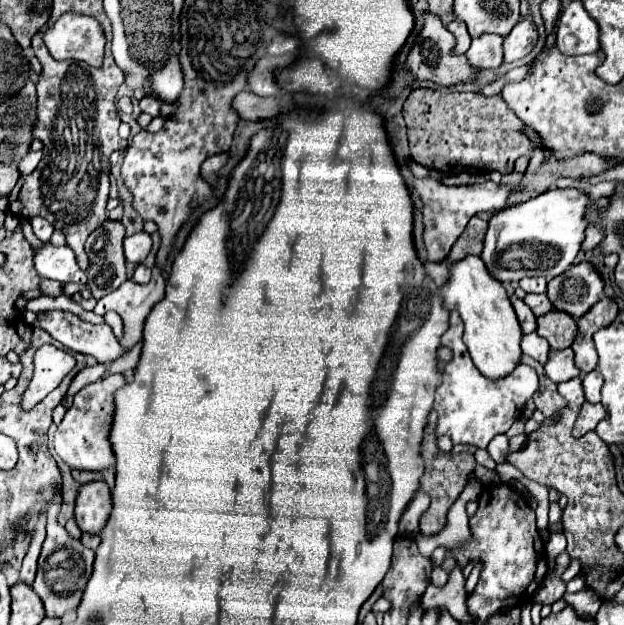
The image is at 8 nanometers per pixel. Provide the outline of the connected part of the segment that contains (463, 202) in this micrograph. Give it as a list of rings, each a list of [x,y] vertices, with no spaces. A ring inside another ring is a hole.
[[[414,178],[414,190],[422,200],[422,222],[424,222],[424,246],[430,262],[440,262],[450,252],[456,238],[466,228],[468,220],[478,212],[500,210],[506,200],[518,190],[518,184],[470,184],[470,186],[446,186],[434,178]]]

